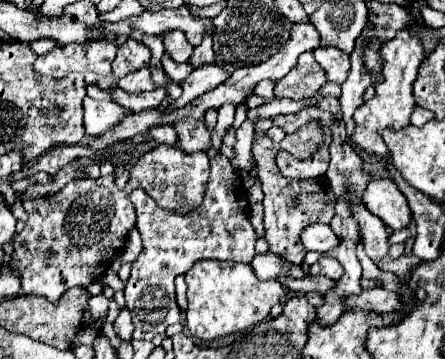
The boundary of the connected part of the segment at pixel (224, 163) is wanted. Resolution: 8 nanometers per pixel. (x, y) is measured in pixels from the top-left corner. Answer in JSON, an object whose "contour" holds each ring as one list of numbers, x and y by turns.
{"contour":[[218,153,210,159,210,181,204,195,204,203,192,211,192,215,172,215,156,207,142,189,130,193,130,201,138,215,138,231,142,237,142,253,132,263,132,273,126,283,126,307,134,321,134,339,152,341,156,333,164,333,168,325,180,321,180,309,176,305,174,279,184,275,200,259,220,259,250,263,254,259,256,233,248,219,248,195,242,187,242,179,230,165,230,159]]}

